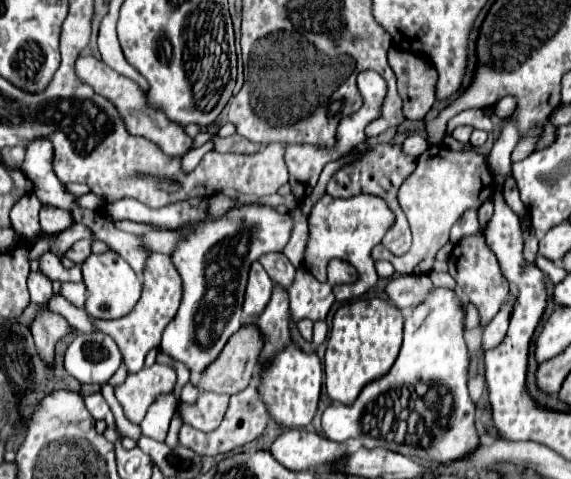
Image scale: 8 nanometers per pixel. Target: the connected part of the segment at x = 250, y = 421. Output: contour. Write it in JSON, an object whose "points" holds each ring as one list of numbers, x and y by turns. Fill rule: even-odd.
{"points":[[251,382,247,390,231,396,225,418,213,432,199,432,197,428,183,424,181,432,179,432,179,444,189,446,191,450,197,450,197,454,201,454,201,456,225,454,225,452,231,452,231,450,235,450,239,446,245,446,245,444,253,442,255,438,259,438,263,434,263,430,267,428,267,424,269,424,269,410,267,410,265,402,259,396,257,384]]}

